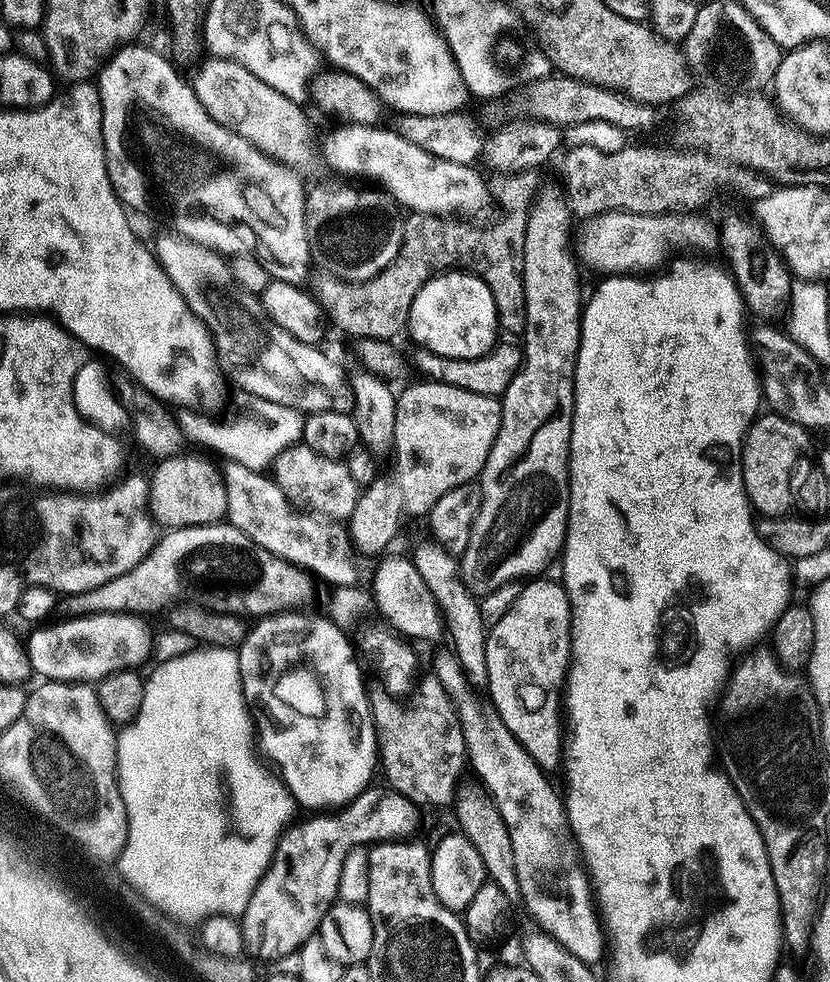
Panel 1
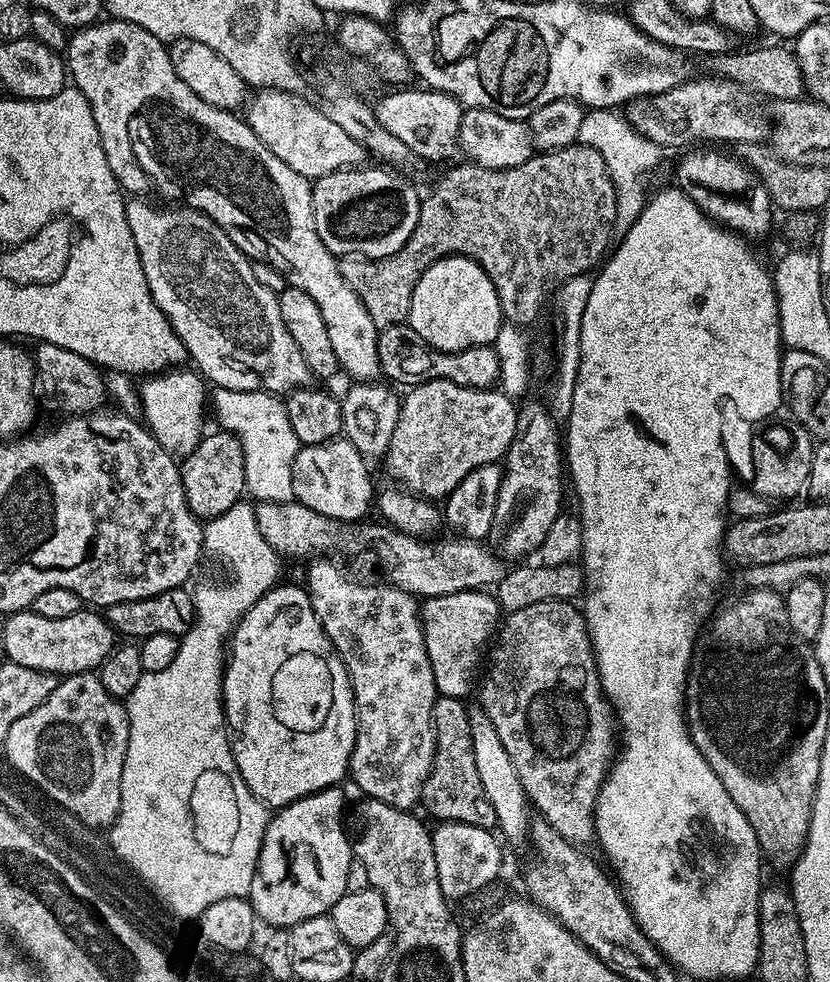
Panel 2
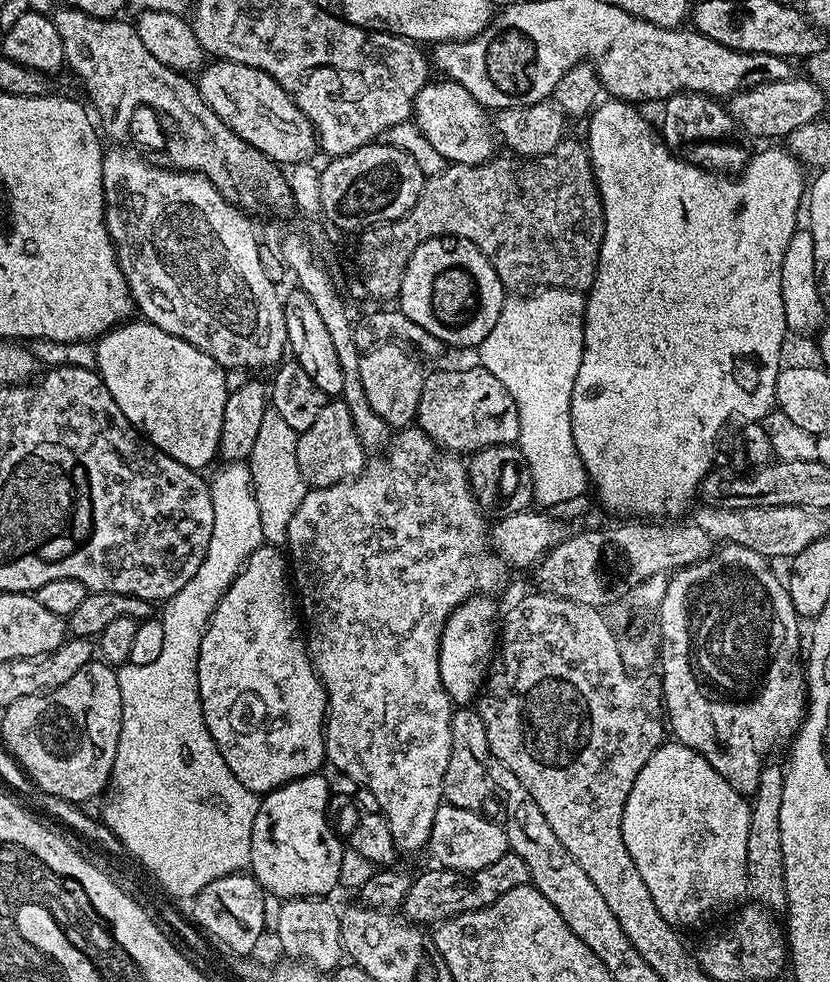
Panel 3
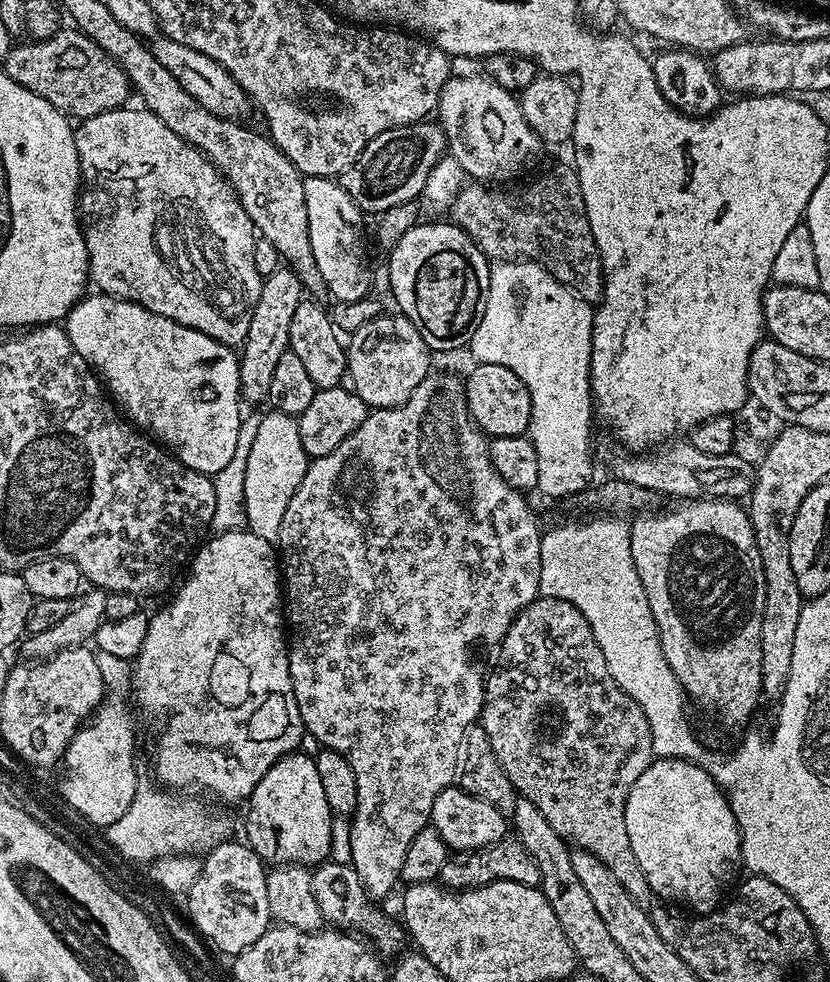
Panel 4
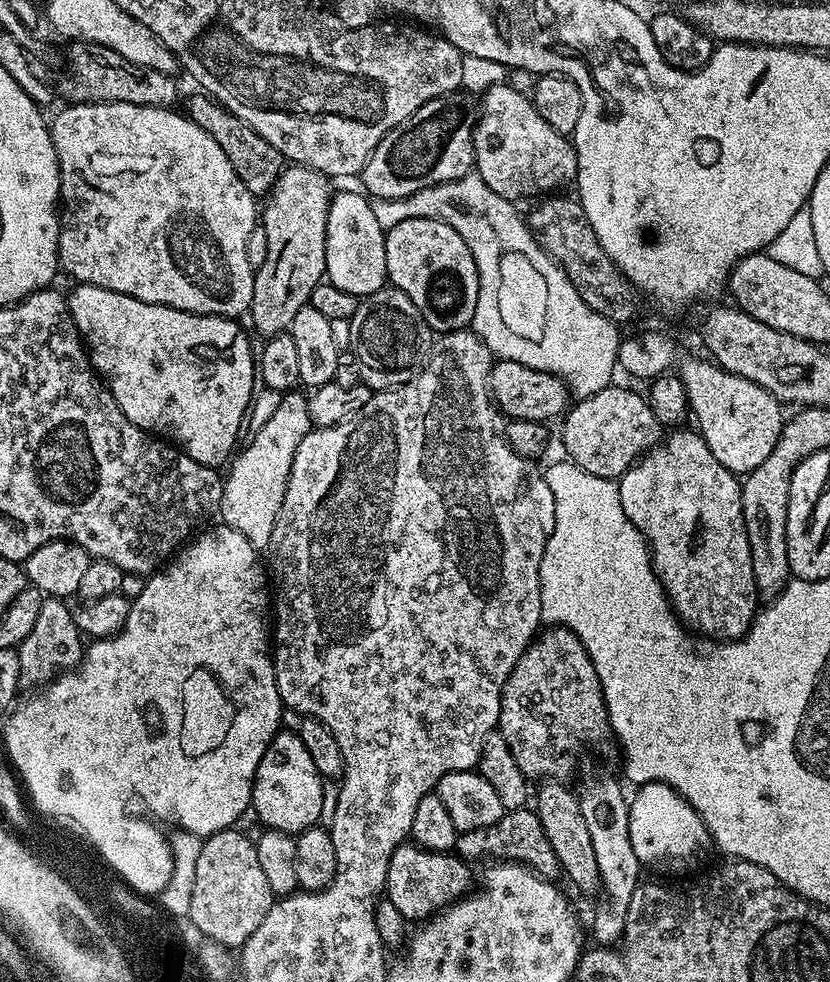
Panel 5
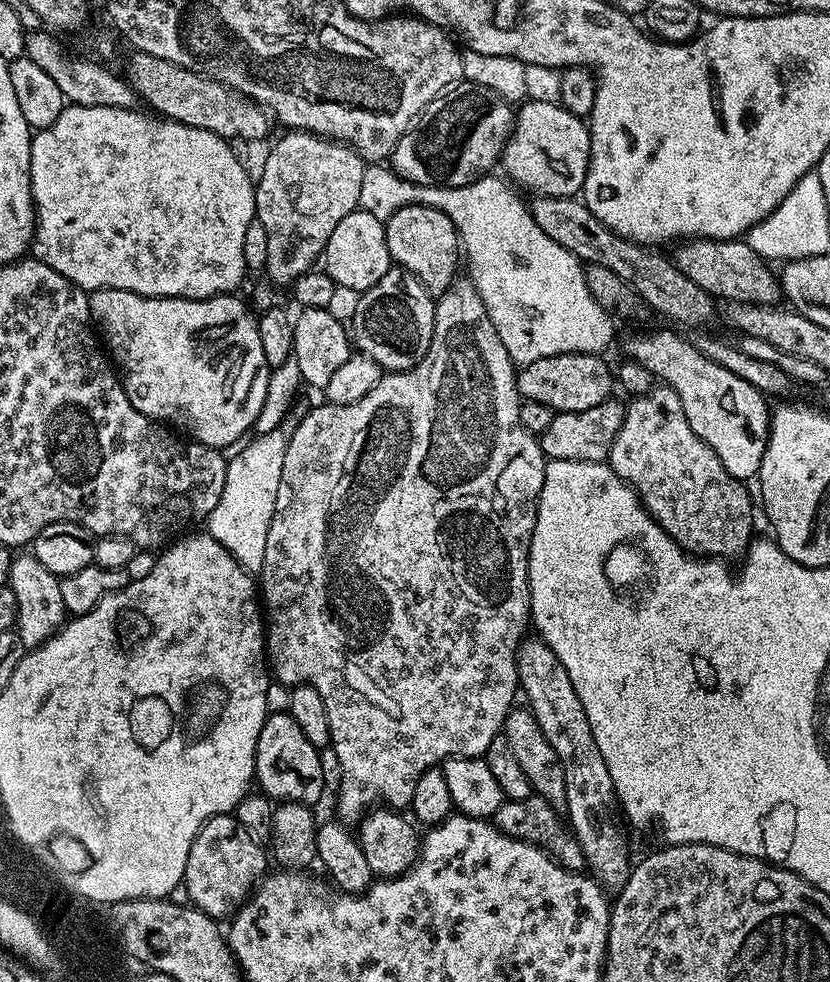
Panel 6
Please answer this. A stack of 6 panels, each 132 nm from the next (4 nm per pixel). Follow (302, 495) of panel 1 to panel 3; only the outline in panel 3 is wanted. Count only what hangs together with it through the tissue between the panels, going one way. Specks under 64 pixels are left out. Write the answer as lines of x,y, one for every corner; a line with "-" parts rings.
340,398
329,399
328,404
322,406
314,426
310,426
310,430
297,435
296,453
298,454
298,470
302,474
305,485
312,488
325,488
343,480
353,479
363,472
366,463
366,451
358,434
355,433
350,410

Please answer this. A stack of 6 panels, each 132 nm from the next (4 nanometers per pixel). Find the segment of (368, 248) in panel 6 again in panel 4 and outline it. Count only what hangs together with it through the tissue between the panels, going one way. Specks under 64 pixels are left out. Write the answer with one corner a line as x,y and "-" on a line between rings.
307,176
303,186
310,245
327,293
334,296
337,303
349,304
365,299
369,295
370,272
366,266
364,248
364,213
346,194
343,185
331,177

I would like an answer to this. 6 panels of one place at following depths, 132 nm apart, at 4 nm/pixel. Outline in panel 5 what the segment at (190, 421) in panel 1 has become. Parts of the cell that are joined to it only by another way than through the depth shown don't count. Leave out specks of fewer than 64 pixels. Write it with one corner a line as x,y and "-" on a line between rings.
300,390
285,392
279,397
276,409
263,417
259,428
251,433
252,441
241,447
231,461
232,469
223,477
224,493
220,499
219,519
227,527
238,530
257,548
267,549
274,534
278,510
282,510
282,498
290,478
290,468
294,466
294,454
298,454
298,444
314,425
310,418
308,396

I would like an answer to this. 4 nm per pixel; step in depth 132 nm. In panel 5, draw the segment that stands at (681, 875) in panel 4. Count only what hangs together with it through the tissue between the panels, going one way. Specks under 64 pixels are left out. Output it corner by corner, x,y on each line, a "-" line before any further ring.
642,784
635,789
636,797
631,797
628,817
630,818
630,842
634,846
634,854
638,854
641,865
648,864
672,864
675,860
688,860
695,852
700,852
704,848
704,843
709,843
708,828
704,825
704,820
668,784

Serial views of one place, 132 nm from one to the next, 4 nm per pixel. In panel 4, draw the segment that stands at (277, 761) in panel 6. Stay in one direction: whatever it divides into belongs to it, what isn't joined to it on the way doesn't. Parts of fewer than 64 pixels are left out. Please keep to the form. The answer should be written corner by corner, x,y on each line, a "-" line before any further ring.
297,750
283,756
278,762
274,762
274,766
270,766
270,770
266,770
266,774
262,774
262,782
258,782
258,786
254,786
252,795
246,801
248,807
248,837
246,843
249,848
256,851
265,865
282,865
282,864
301,864
305,866
315,866
323,864
329,859
328,851
330,850
330,834
332,833
332,821
334,813
332,807
326,802
326,790
322,790
322,782
318,778
318,766
315,759
311,755
307,756
304,750

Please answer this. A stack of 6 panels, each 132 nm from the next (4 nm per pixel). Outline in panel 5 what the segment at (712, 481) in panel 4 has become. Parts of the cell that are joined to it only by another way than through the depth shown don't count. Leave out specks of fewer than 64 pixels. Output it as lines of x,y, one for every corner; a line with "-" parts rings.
609,386
598,390
598,394
577,399
562,417
564,425
560,428
560,440
564,443
565,454
572,459
569,461
575,467
586,470
590,474
598,474
598,478
619,481
624,472
632,467
645,452
649,452
660,443
662,427
643,395
639,396
632,388
616,387

